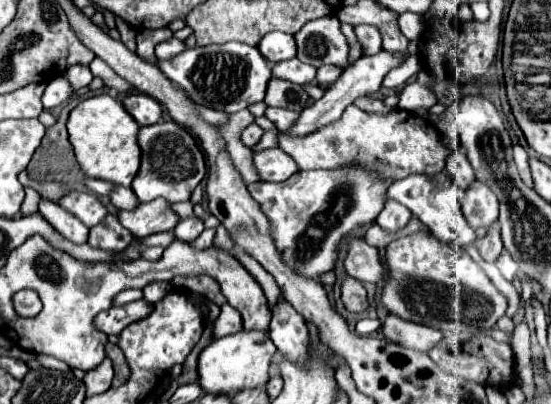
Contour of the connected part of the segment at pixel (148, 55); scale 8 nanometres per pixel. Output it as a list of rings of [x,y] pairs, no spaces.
[[[169,27],[163,29],[143,29],[137,33],[137,55],[149,63],[157,63],[157,57],[153,53],[155,45],[159,45],[161,41],[167,41],[169,37],[173,37]]]

